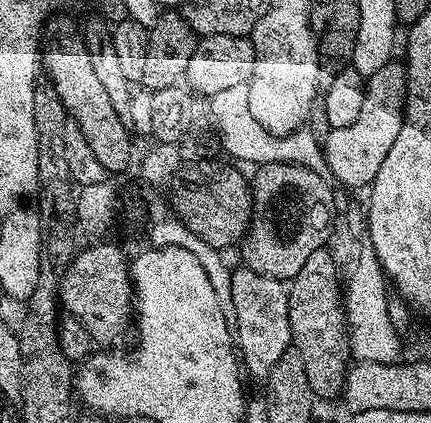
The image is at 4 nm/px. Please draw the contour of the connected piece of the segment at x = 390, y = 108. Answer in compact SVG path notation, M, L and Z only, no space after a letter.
M391 63L380 67L365 82L364 107L356 123L348 127L331 129L324 138L324 150L329 176L335 182L347 185L350 189L362 189L373 185L376 171L380 171L388 150L396 135L400 135L402 109L406 106L406 71L401 64Z

